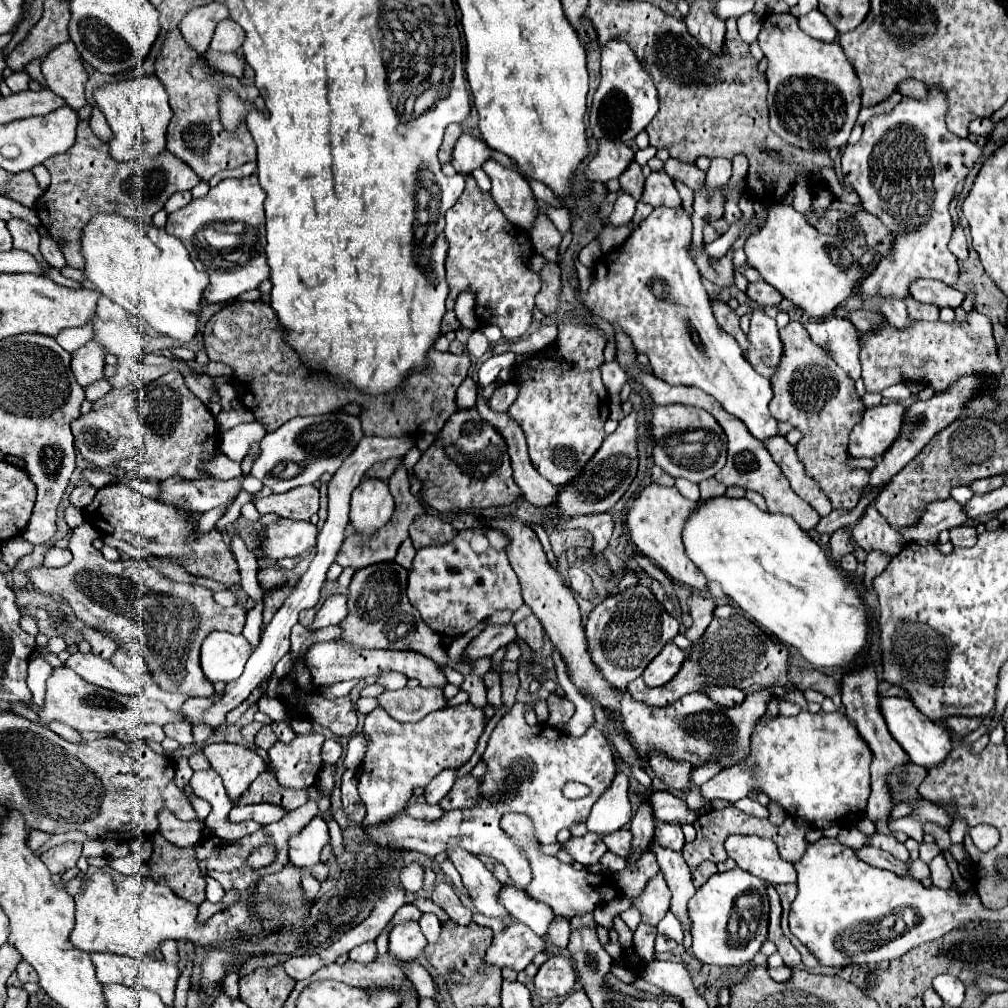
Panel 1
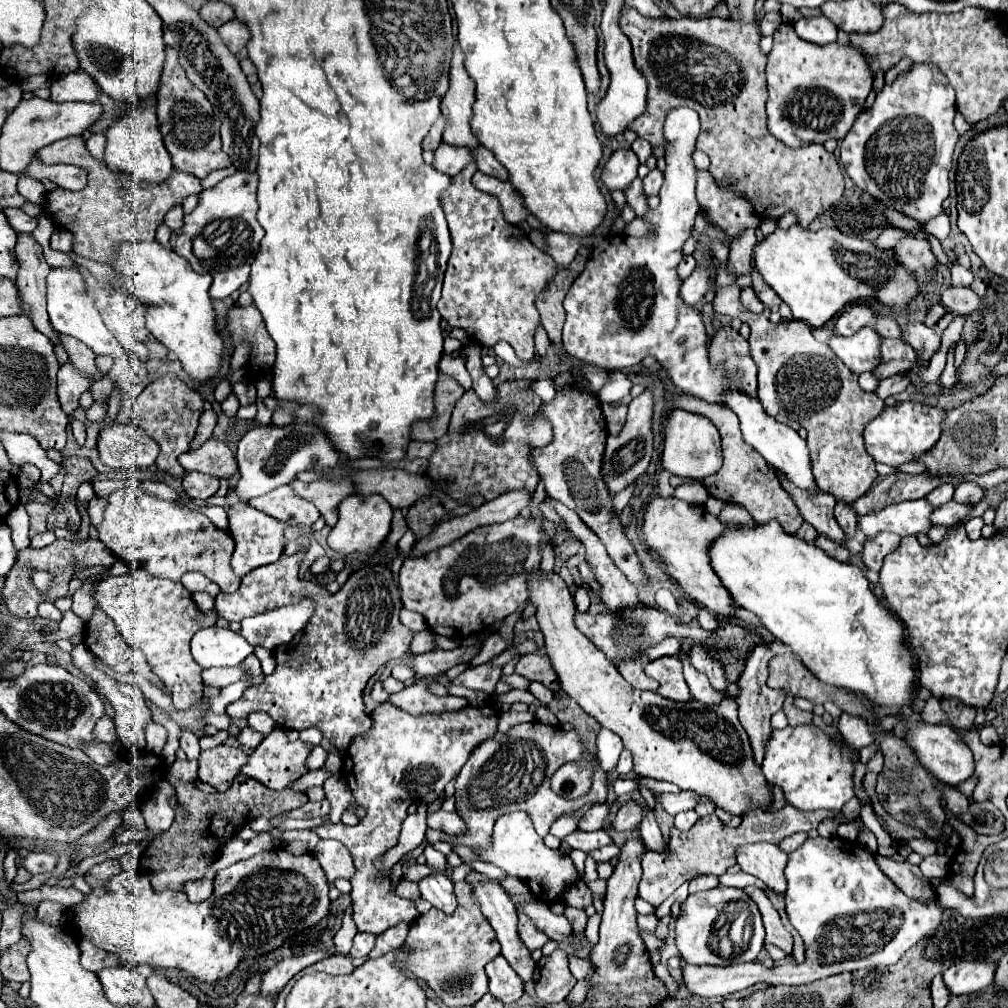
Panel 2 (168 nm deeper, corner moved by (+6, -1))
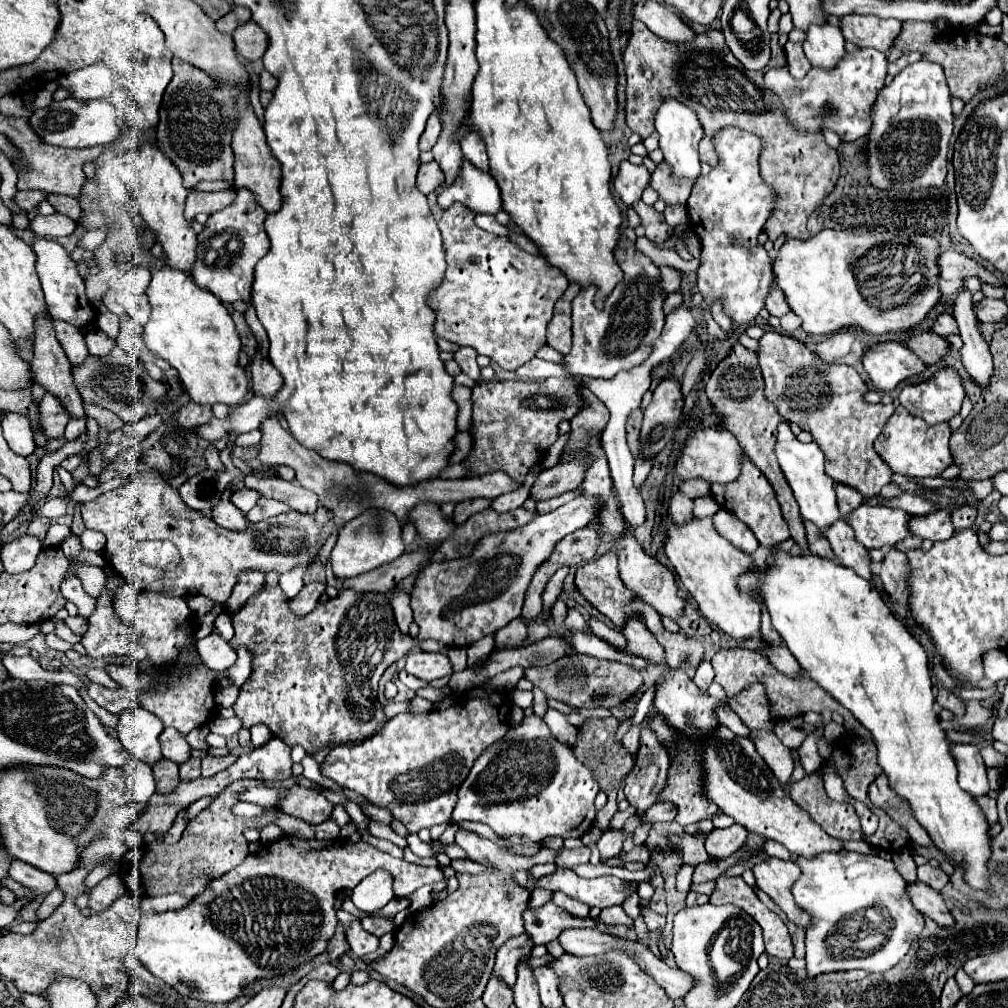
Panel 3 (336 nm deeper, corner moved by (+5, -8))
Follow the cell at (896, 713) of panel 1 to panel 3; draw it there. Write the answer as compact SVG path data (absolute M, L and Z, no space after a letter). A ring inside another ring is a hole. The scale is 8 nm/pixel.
M776 551L774 559L774 565L766 567L764 571L744 573L740 577L740 589L748 593L756 591L760 595L762 603L770 611L774 629L780 633L782 641L796 657L800 667L810 675L812 681L816 681L824 691L828 691L872 733L872 739L878 749L878 765L888 777L890 789L910 805L914 819L928 831L934 847L946 853L954 867L964 869L964 881L972 889L990 891L990 823L974 799L988 795L990 791L986 765L976 745L958 743L952 745L954 749L950 753L950 741L946 737L946 731L940 727L938 713L934 711L936 697L932 693L928 655L924 647L914 639L914 635L904 627L904 623L892 615L876 587L870 581L856 575L852 569L842 567L832 559L822 559L816 555L792 557L784 551Z

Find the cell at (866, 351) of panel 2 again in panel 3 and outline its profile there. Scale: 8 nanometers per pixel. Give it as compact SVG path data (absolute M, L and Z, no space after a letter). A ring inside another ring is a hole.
M880 343L862 357L864 369L878 391L892 391L900 381L920 375L926 365L906 343Z

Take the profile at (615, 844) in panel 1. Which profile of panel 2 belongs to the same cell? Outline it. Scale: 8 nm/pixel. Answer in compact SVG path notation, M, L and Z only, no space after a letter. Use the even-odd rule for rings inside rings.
M575 830L573 834L569 834L565 838L565 844L569 844L571 848L579 848L585 854L589 854L589 850L593 850L593 848L601 848L601 846L611 844L611 836L607 830L597 830L597 832Z

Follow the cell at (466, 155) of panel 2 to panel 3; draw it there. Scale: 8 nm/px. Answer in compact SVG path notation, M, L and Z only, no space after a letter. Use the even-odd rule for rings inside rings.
M430 161L430 163L420 165L416 185L418 185L418 189L420 189L424 195L436 191L436 189L442 185L442 181L444 181L444 173L440 171L440 167L438 167L436 161Z

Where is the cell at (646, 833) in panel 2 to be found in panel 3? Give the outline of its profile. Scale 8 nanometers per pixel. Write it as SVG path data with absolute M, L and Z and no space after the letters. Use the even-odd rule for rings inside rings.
M650 717L642 721L640 749L636 753L636 763L632 773L626 777L624 795L630 805L638 807L638 815L644 813L650 805L656 803L658 791L666 785L670 757L662 745L658 745L658 737L650 729Z

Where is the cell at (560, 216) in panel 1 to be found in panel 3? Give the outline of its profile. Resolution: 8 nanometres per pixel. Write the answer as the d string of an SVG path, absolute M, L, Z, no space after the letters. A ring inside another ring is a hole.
M468 161L462 163L456 181L450 187L442 189L442 193L438 195L438 205L442 209L450 207L456 201L468 205L468 209L472 209L474 213L496 215L502 209L500 189L494 177L486 171L478 171L478 167Z

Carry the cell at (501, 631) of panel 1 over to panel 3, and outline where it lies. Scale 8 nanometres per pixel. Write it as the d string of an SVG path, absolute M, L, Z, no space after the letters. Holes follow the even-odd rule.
M424 651L410 653L406 657L404 669L410 675L424 679L424 681L432 681L432 679L438 679L438 677L452 675L452 665L450 665L448 657L442 655L442 653L424 653Z

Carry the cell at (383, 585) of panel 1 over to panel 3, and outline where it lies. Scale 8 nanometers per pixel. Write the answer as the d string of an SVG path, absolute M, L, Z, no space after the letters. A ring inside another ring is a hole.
M274 587L252 595L250 601L230 617L236 629L230 645L234 649L246 645L246 649L254 653L252 673L232 707L242 719L242 727L250 729L252 725L262 723L274 737L286 741L286 745L302 745L308 753L318 753L328 745L364 741L388 721L382 705L378 703L376 687L384 669L402 659L410 651L410 641L414 639L398 631L386 595L342 591L336 599L318 603L310 615L296 617L280 587Z

